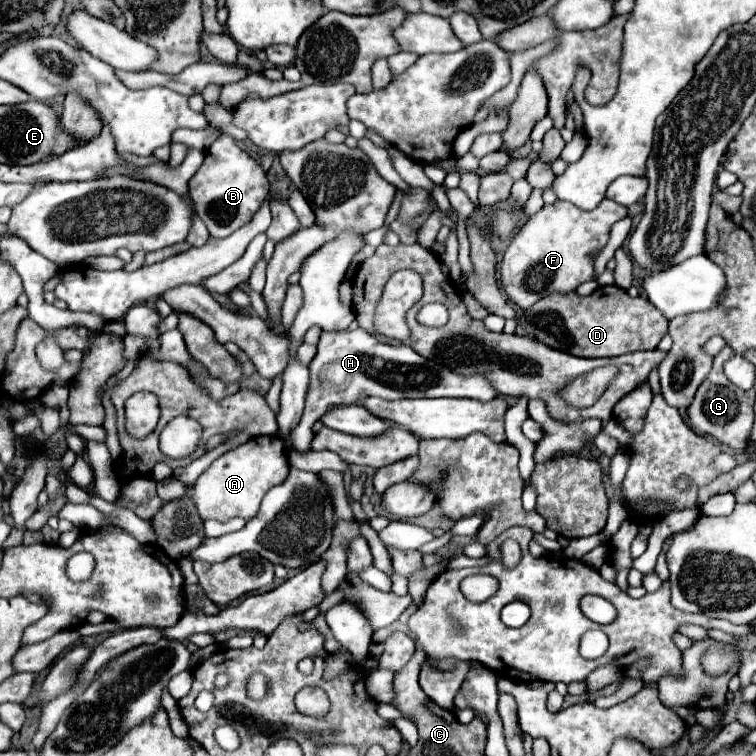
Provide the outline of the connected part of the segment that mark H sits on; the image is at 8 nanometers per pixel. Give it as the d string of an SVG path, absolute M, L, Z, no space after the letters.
M357 328L353 332L321 332L321 340L317 344L317 354L309 364L309 390L305 398L305 412L297 428L291 432L293 448L299 454L307 454L311 450L313 432L311 426L325 414L325 410L333 406L357 404L367 396L379 396L383 400L399 400L399 398L473 398L479 402L489 402L497 394L493 394L489 382L481 378L481 374L473 374L469 378L453 374L445 370L445 366L435 366L437 362L429 362L413 352L409 346L391 346L381 344L373 334Z

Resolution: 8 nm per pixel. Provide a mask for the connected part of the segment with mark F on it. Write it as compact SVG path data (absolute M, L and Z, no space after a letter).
M557 200L555 204L545 204L537 214L533 214L519 234L511 240L501 262L501 286L521 310L531 308L539 298L553 292L573 292L579 284L593 278L593 260L589 254L599 252L607 240L611 226L627 216L627 208L603 200L595 210L581 210L569 202Z

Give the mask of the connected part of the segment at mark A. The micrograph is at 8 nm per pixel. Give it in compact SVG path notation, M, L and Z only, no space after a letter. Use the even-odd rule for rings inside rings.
M257 436L217 458L191 486L191 498L203 520L229 520L233 516L253 518L263 496L287 478L289 462L285 446L277 436Z

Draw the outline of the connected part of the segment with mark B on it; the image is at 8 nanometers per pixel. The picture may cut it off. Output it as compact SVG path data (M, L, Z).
M221 134L205 154L201 168L189 180L189 196L193 198L197 216L205 222L213 238L227 238L253 218L265 196L269 194L269 180L263 168L241 150L229 134Z

